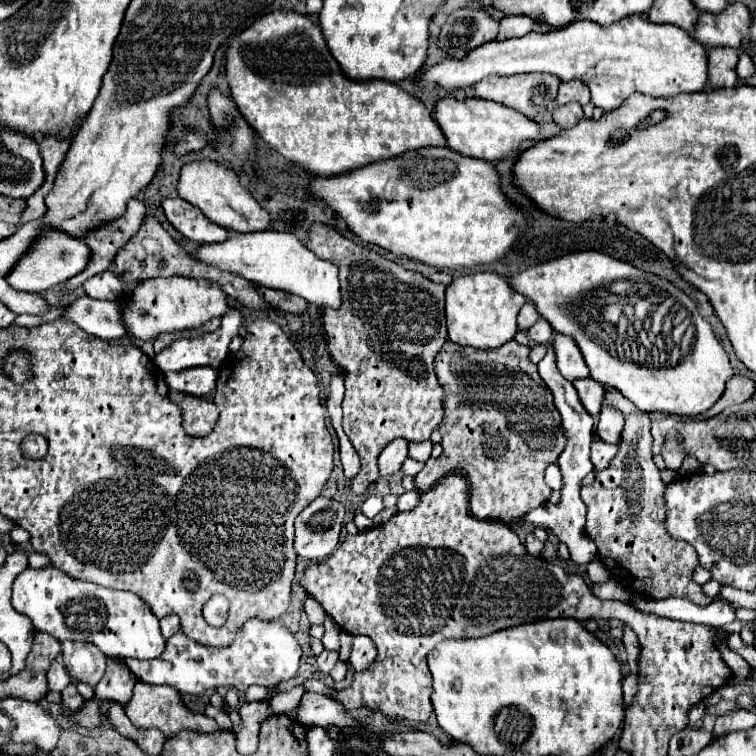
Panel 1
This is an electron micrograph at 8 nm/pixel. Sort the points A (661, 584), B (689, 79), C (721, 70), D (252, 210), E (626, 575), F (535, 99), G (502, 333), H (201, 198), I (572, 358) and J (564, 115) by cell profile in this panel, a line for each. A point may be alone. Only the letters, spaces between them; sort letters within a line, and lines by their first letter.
A E
B
C
D H
F
G
I
J

